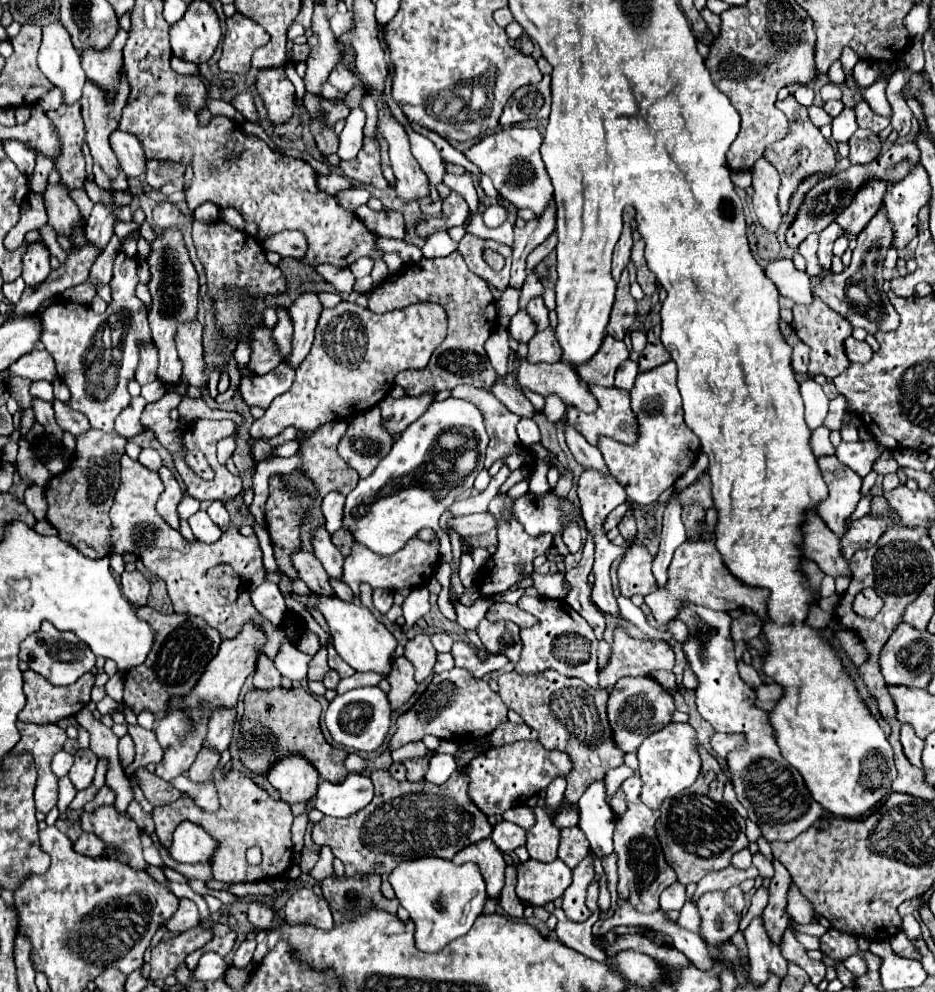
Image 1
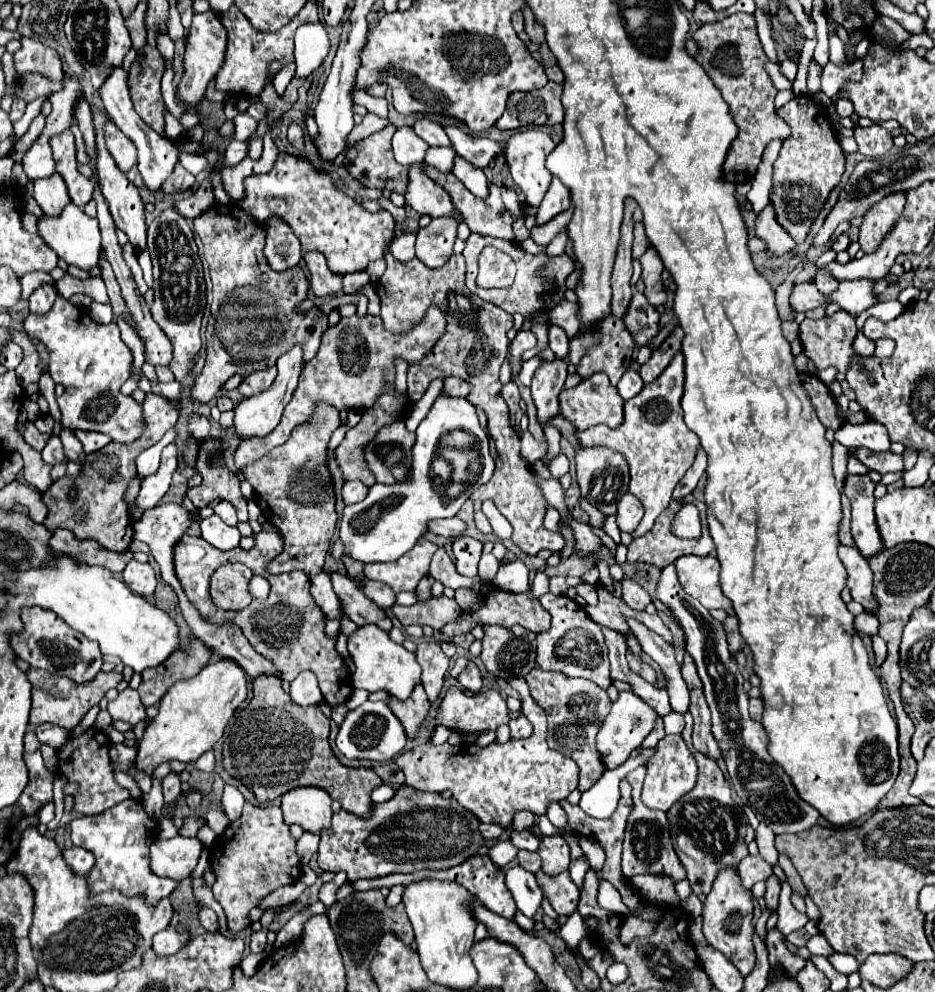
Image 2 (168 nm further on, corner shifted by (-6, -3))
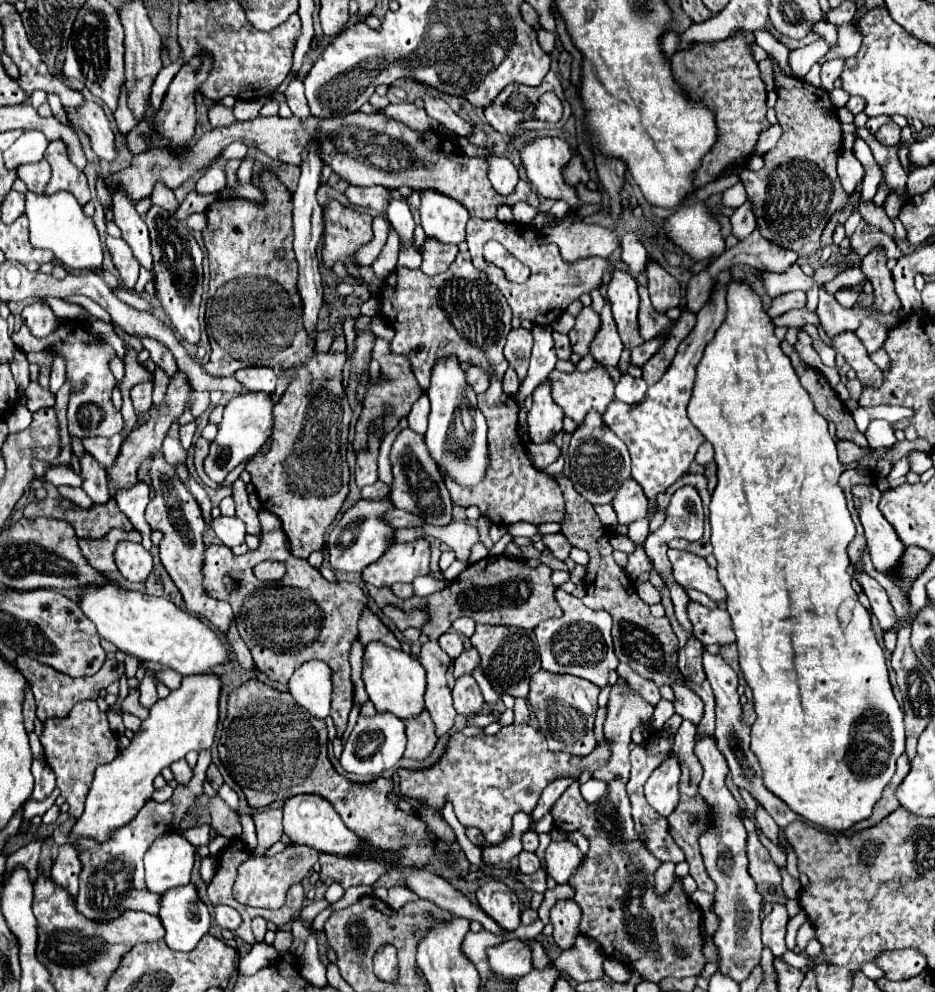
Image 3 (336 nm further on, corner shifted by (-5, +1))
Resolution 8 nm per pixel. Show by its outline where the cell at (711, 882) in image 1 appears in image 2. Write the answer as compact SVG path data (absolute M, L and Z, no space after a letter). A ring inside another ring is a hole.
M746 855L740 861L738 871L746 889L752 889L754 883L766 881L772 875L772 867L768 867L768 863L760 855Z

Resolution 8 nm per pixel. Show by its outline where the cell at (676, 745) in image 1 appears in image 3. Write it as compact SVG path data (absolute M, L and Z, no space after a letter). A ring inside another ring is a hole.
M671 753L647 779L645 783L645 797L647 803L659 811L659 815L667 817L679 803L679 759Z

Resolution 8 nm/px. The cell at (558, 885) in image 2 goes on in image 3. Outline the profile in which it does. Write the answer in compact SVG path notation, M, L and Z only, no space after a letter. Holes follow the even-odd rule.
M559 899L551 909L551 925L553 925L553 939L561 949L569 949L579 935L579 921L581 911L573 899Z

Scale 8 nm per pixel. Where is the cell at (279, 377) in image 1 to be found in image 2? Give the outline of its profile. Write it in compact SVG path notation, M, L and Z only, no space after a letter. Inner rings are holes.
M270 367L270 369L264 369L264 371L252 371L248 377L242 379L238 391L244 395L244 397L250 397L250 395L256 395L264 389L268 389L276 379L276 367Z

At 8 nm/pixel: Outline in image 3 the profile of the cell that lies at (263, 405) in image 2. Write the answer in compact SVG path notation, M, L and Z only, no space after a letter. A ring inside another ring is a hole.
M259 391L259 393L247 393L247 395L239 395L239 397L231 399L225 405L219 433L217 433L215 441L211 443L211 451L203 463L205 473L215 483L223 483L231 469L235 469L243 459L247 459L259 451L259 447L267 441L271 431L273 431L273 399L271 399L271 395L267 395L265 391Z

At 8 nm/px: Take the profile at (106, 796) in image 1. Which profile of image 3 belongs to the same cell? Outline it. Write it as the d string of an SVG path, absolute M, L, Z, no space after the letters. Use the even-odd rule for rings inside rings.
M81 701L73 707L65 719L47 719L41 735L41 745L45 749L45 759L53 773L57 775L57 787L69 803L69 815L79 817L85 807L85 797L95 777L99 765L111 763L119 753L117 735L109 729L107 715L99 711L95 701Z

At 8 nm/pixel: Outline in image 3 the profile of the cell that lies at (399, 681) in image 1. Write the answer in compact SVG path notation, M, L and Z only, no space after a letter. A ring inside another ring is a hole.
M421 711L415 719L403 719L407 729L407 751L405 757L411 759L425 759L437 741L435 725L431 723L429 711Z

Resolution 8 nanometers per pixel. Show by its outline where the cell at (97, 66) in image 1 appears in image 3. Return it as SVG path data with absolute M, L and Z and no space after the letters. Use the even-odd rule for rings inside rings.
M155 183L153 193L151 193L151 201L153 201L153 205L159 205L167 211L175 211L179 207L179 203L173 197L173 191L169 187L163 187L163 183Z

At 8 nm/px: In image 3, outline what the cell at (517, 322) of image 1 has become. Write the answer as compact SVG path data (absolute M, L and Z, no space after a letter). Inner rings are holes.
M513 329L507 335L507 345L505 345L505 359L509 361L509 367L517 371L519 383L527 375L527 365L529 365L529 355L533 347L533 335L527 329Z

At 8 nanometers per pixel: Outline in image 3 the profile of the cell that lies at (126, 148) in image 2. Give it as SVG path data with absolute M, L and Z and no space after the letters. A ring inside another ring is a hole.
M85 101L81 109L69 109L67 117L75 127L79 125L89 135L91 147L99 159L113 161L117 157L115 133L111 131L101 105L97 105L95 101Z

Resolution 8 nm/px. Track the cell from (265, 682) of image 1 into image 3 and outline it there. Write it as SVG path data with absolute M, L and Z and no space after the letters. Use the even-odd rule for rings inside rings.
M161 451L153 455L151 479L153 479L153 487L155 487L155 497L149 501L149 505L145 509L145 519L153 531L163 533L163 539L159 543L161 563L167 569L167 573L171 575L177 589L181 591L187 611L207 619L221 635L227 635L231 623L235 621L231 605L209 597L201 585L201 579L203 579L201 563L203 563L203 549L205 549L205 545L203 545L205 521L203 521L201 509L199 509L197 501L193 499L193 495L187 491L187 487L177 479L175 467L165 463Z

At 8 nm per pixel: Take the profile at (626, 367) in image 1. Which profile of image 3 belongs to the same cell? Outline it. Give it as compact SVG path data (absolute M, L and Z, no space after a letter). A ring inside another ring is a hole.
M629 373L621 375L621 379L615 385L615 397L623 403L629 403L629 405L641 403L645 397L645 391L647 391L645 379L643 377L631 377Z

